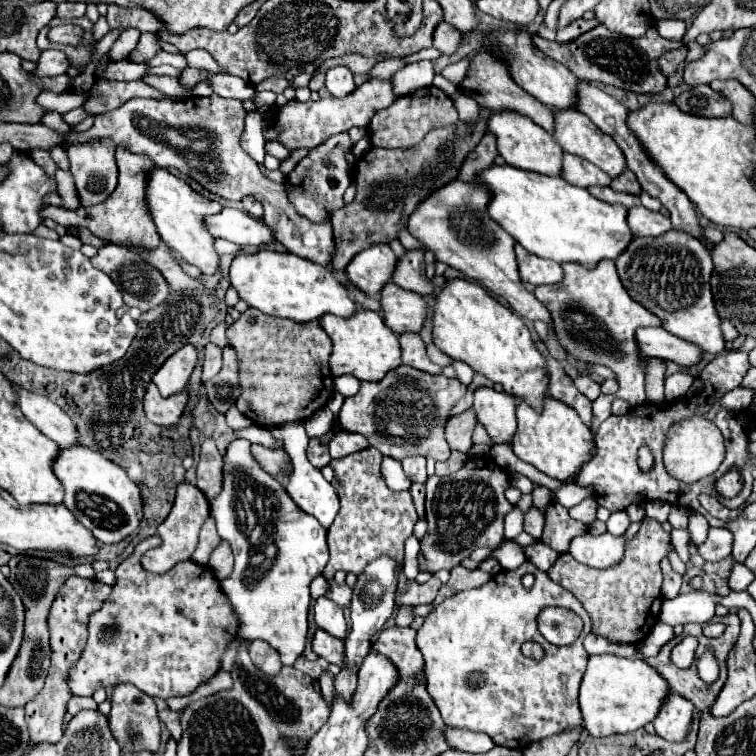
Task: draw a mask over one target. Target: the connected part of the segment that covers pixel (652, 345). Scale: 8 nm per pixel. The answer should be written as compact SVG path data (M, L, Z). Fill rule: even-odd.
M638 328L636 330L636 342L638 348L644 350L644 356L650 358L662 358L662 360L674 360L680 366L692 366L698 364L704 356L704 352L682 338L676 338L674 334L668 334L664 328Z

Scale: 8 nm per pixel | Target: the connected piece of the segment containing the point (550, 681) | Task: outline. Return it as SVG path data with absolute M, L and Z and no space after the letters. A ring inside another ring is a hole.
M524 562L518 570L500 570L490 582L438 604L418 628L416 644L424 656L426 688L448 726L484 732L498 746L524 750L536 740L582 726L578 688L588 664L582 642L590 630L590 616L578 598L550 580L548 572ZM528 572L536 576L530 590L520 582ZM548 606L568 608L584 620L584 630L574 644L554 646L540 636L536 616ZM526 640L542 644L546 656L540 662L520 652Z

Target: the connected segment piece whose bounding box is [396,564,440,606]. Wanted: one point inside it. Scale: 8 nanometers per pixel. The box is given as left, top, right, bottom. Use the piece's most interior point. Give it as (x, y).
(409, 593)

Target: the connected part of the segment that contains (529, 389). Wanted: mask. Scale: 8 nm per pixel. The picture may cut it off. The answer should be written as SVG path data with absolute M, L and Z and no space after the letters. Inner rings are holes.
M448 278L442 286L442 290L434 296L432 306L432 336L434 344L446 352L450 358L462 360L472 366L472 370L482 372L486 378L490 378L496 384L502 384L502 388L528 404L536 406L540 410L540 404L544 396L548 396L548 374L546 374L546 360L536 350L534 340L530 338L530 332L522 318L512 312L508 306L500 304L496 298L492 298L478 282L464 280L464 278Z

